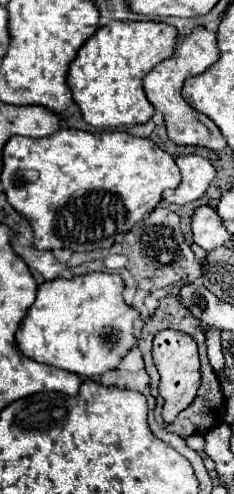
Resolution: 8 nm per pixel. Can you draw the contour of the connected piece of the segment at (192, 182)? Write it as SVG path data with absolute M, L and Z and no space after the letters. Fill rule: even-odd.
M182 155L176 157L176 165L182 171L182 183L178 189L164 191L164 201L186 205L206 195L210 183L216 177L214 165L200 155Z

